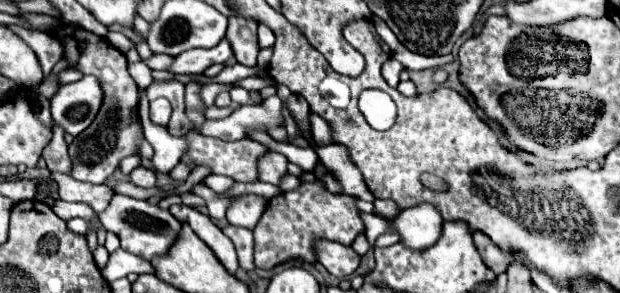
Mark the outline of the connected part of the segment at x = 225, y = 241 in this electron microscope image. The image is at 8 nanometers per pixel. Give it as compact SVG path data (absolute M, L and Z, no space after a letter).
M171 206L169 212L179 222L189 222L193 232L213 250L213 254L217 256L217 260L221 260L221 264L225 266L227 272L231 272L231 274L237 272L239 262L237 262L233 242L209 220L209 216L197 212L195 208L189 208L189 206Z

